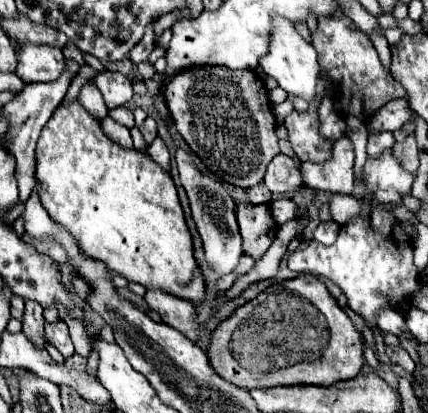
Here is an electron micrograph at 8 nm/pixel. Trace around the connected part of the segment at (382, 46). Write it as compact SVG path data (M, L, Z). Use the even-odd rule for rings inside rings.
M378 33L370 35L370 39L372 39L372 43L374 43L374 47L376 47L378 55L380 55L380 61L384 65L384 69L390 71L390 45L388 45L388 41Z

